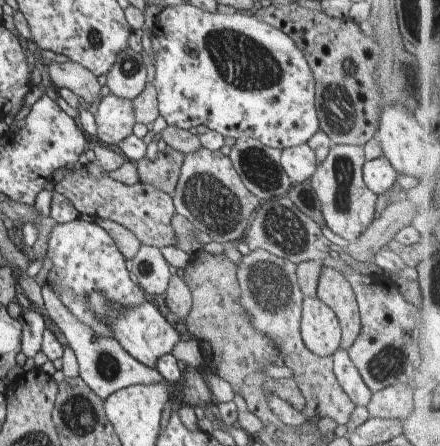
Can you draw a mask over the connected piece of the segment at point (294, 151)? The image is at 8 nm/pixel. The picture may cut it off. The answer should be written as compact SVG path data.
M307 143L283 149L279 160L293 183L309 181L318 167L315 152Z

